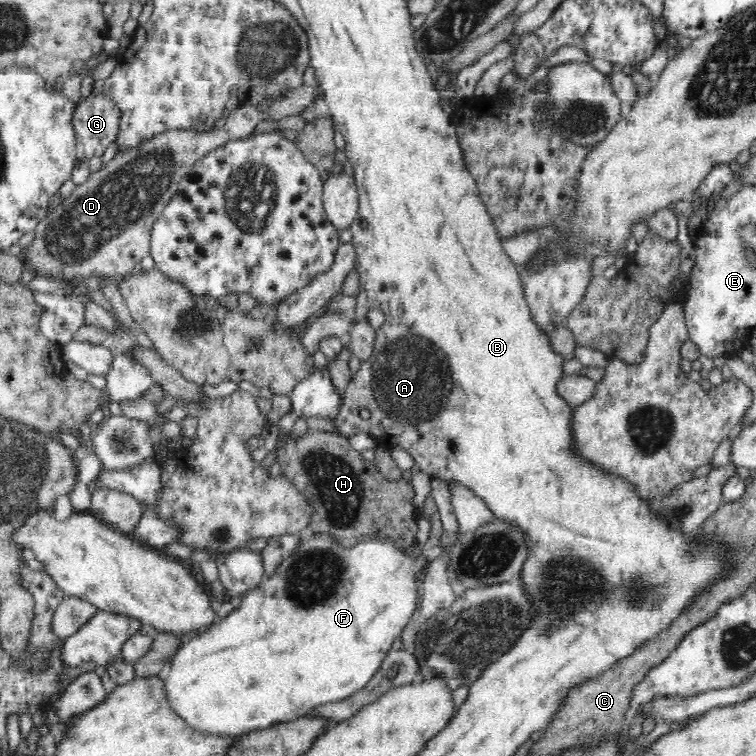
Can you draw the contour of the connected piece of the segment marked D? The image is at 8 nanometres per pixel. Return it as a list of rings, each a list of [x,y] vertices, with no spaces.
[[[300,86],[288,90],[283,99],[274,101],[266,112],[258,112],[253,102],[244,102],[236,111],[227,116],[226,124],[220,129],[201,131],[196,129],[168,129],[154,134],[148,140],[132,146],[132,148],[119,149],[116,156],[106,162],[96,172],[77,184],[70,196],[61,200],[53,211],[45,214],[34,228],[34,240],[23,247],[23,264],[35,276],[52,280],[77,280],[81,282],[90,276],[102,276],[112,280],[119,280],[130,275],[134,266],[151,254],[150,240],[154,224],[162,216],[166,206],[174,194],[178,192],[178,185],[194,163],[209,156],[210,152],[217,150],[232,140],[244,140],[254,133],[259,122],[270,120],[278,125],[283,119],[299,115],[302,110],[309,108],[318,99],[318,88]]]

